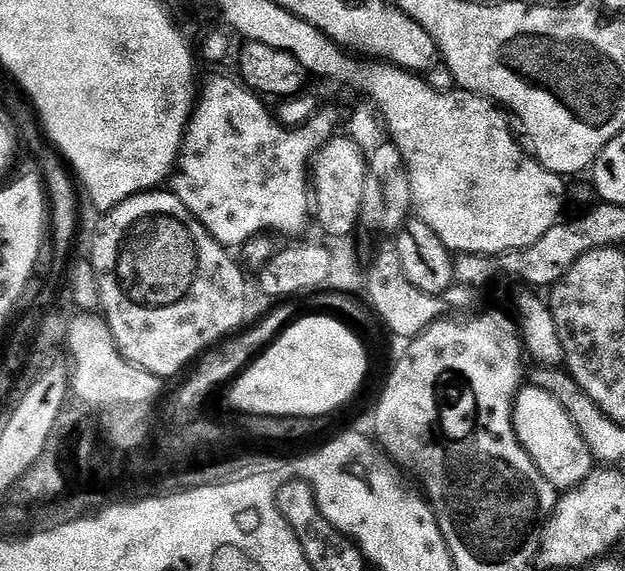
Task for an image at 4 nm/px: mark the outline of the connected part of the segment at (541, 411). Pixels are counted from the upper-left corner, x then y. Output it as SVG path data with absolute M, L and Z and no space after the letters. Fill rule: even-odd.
M525 386L518 391L513 402L513 425L523 450L527 450L539 474L547 478L553 489L571 489L576 484L581 484L593 471L594 456L585 445L575 422L560 402L544 388Z

